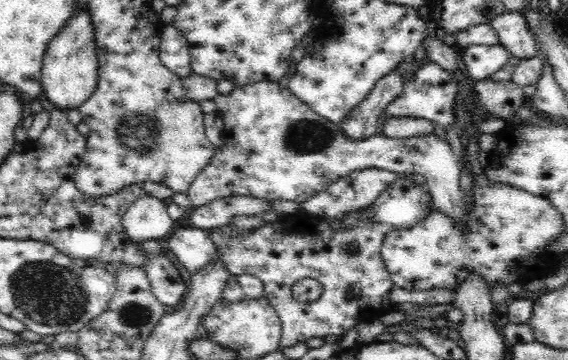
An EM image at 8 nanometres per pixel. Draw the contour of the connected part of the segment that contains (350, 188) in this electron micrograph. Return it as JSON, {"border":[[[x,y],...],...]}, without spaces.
{"border":[[[375,167],[358,169],[358,171],[342,175],[338,181],[329,185],[324,193],[310,197],[310,199],[299,204],[299,207],[302,212],[311,213],[311,215],[323,213],[327,217],[342,217],[344,213],[350,213],[354,209],[364,209],[364,207],[370,205],[386,189],[386,185],[390,185],[396,179],[397,175],[397,173],[384,171],[384,169],[376,169]]]}

